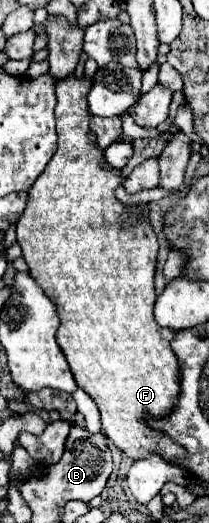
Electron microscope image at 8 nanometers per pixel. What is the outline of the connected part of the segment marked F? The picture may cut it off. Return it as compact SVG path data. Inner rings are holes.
M69 76L65 80L57 80L55 82L55 90L57 90L57 106L55 106L55 118L57 118L57 150L51 158L51 162L47 164L47 168L43 170L43 174L35 180L35 184L29 190L29 202L25 212L21 214L19 222L17 222L17 242L21 244L23 250L23 258L25 262L29 262L29 274L33 276L33 280L43 288L43 292L47 294L47 298L53 300L53 304L57 306L57 314L61 320L61 326L57 330L57 342L71 366L71 372L75 376L75 382L79 388L83 388L97 404L99 412L101 412L101 422L103 422L103 434L121 450L125 452L129 458L133 460L143 460L151 454L159 454L167 464L175 466L177 460L183 460L187 456L187 452L183 450L183 446L177 446L177 442L173 438L167 438L167 434L159 434L159 430L151 428L147 424L147 418L159 420L165 418L167 414L171 414L177 398L179 398L179 360L175 358L175 352L171 350L171 340L175 338L175 330L171 328L163 328L155 322L153 318L153 304L155 304L155 264L157 264L157 252L159 252L159 242L157 236L153 232L153 228L149 226L147 218L131 218L127 216L127 212L123 210L123 206L113 198L113 188L117 188L123 178L119 176L119 170L113 170L105 164L103 158L103 150L99 150L89 138L89 110L87 110L87 92L91 88L91 80L89 78L75 78Z

